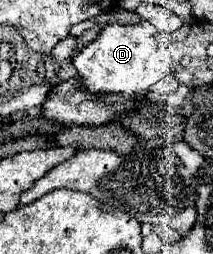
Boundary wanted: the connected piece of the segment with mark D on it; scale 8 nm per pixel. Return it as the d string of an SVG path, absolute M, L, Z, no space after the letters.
M140 20L136 24L110 24L102 28L100 36L92 44L88 44L72 60L72 64L82 76L86 88L94 94L122 92L126 96L132 96L132 94L142 96L148 92L150 86L154 86L158 80L162 80L174 70L168 48L162 46L156 36L158 36L158 30L146 20Z

